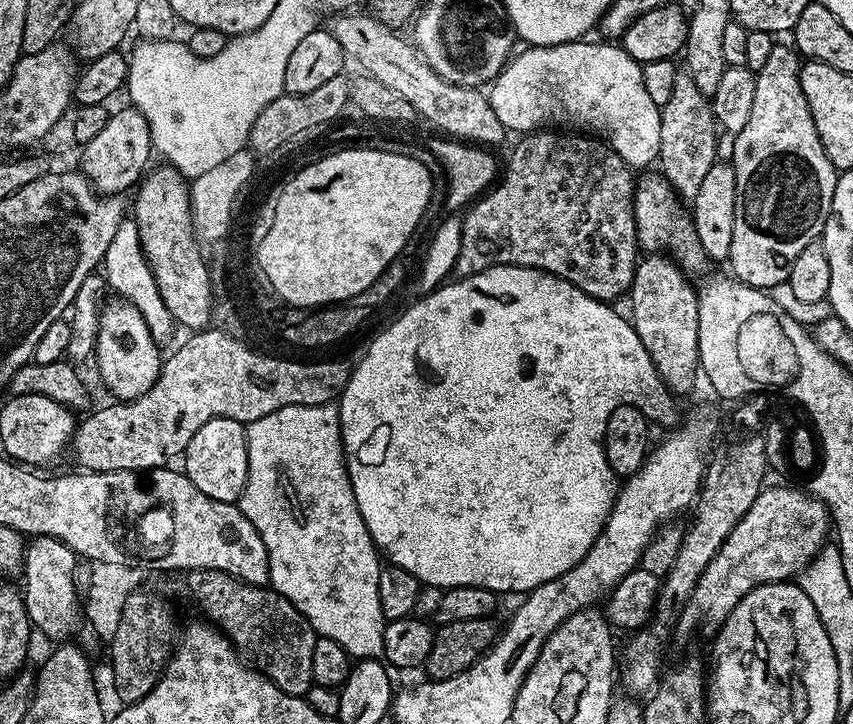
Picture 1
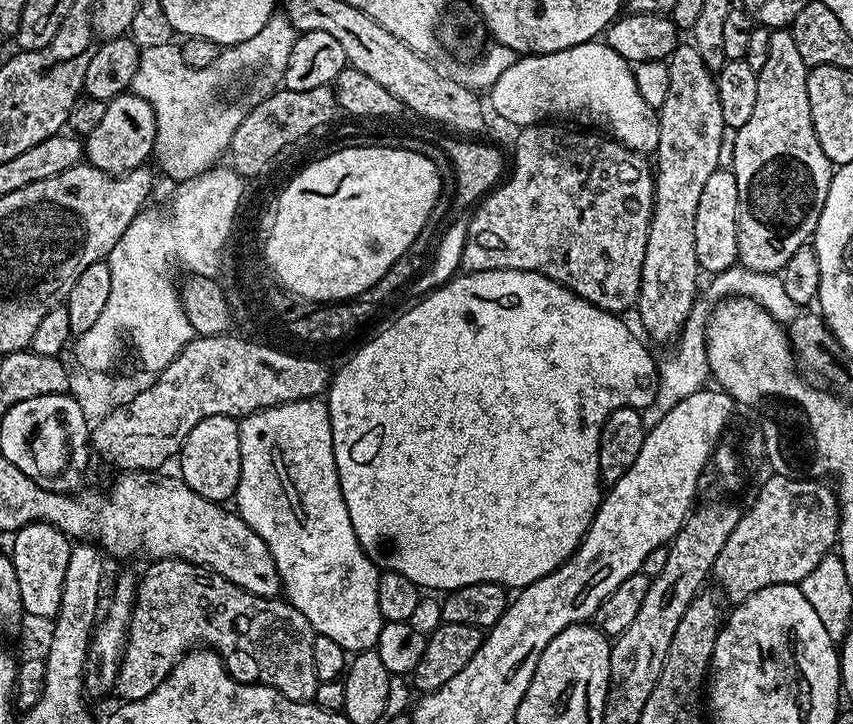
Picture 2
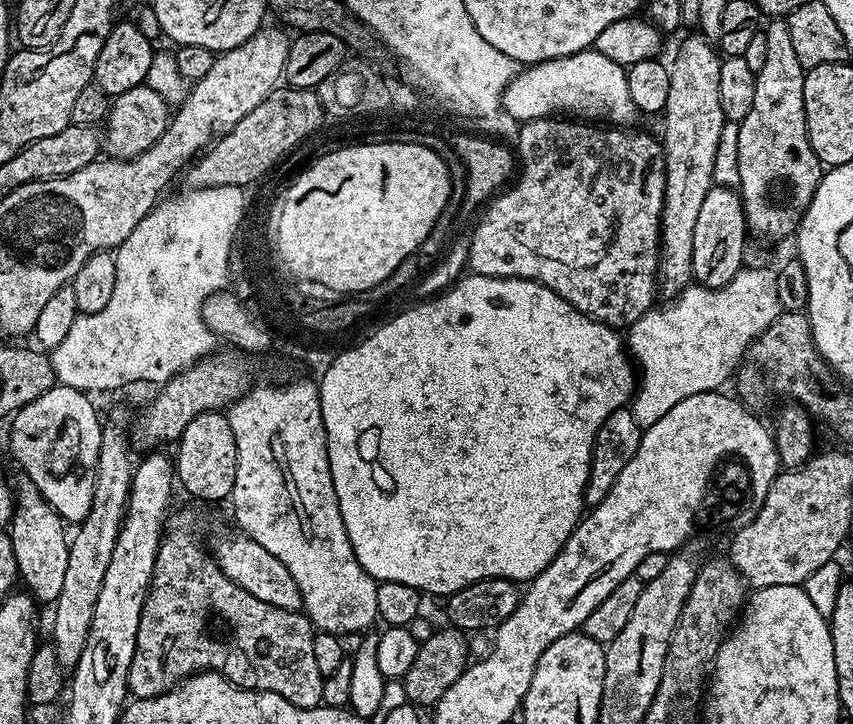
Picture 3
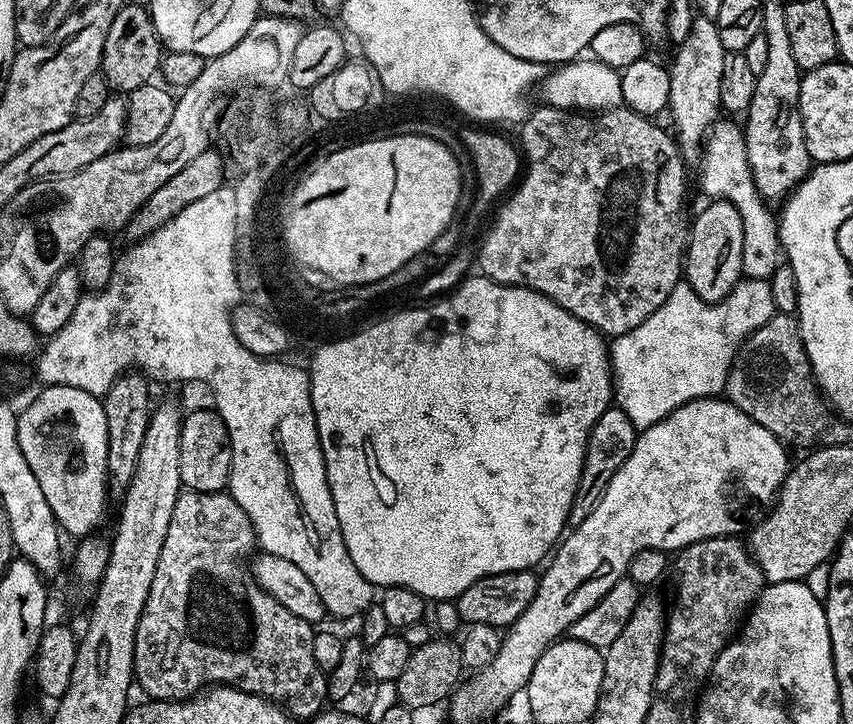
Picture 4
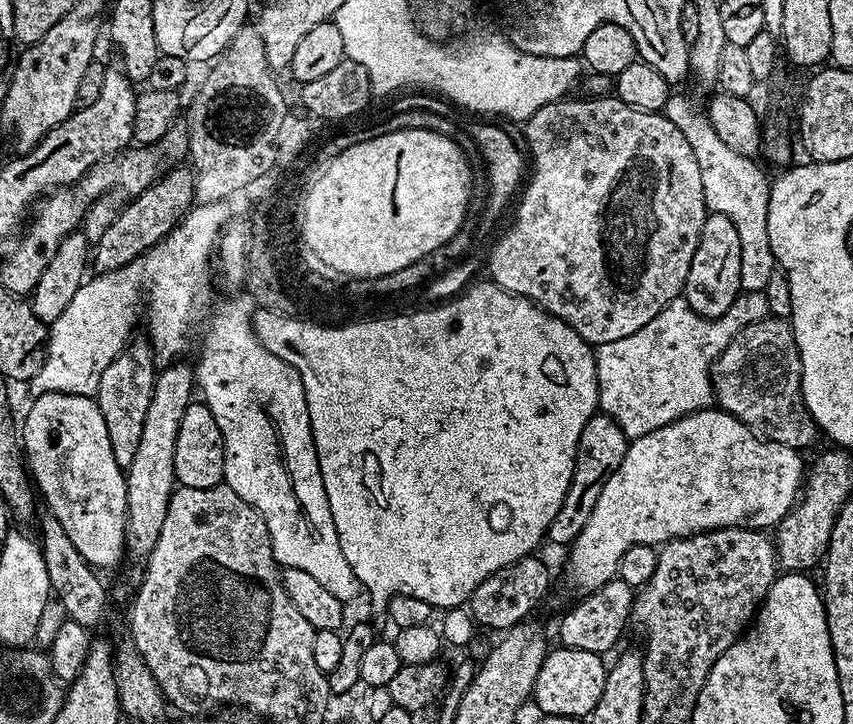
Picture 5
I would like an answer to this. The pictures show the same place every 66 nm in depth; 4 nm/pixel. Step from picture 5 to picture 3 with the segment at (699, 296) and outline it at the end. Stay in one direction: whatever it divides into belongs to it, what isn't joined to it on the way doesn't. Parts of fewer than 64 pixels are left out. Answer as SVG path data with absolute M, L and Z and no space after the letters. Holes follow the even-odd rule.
M713 186L706 194L706 199L702 201L698 222L694 222L694 250L692 251L692 275L695 283L706 286L707 288L721 288L738 274L740 268L745 267L744 255L750 229L748 219L744 217L744 202L740 198L740 193L735 187Z

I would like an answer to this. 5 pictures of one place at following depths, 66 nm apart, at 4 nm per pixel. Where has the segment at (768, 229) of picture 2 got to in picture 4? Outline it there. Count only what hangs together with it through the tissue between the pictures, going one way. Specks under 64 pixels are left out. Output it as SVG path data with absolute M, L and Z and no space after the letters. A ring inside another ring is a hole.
M778 3L764 4L764 31L766 38L766 70L756 78L754 98L750 102L743 121L746 158L753 172L754 186L768 202L783 201L802 183L813 167L814 161L806 150L806 138L800 117L800 78L798 62L794 62L794 50L790 50L790 38L786 34L786 18Z

